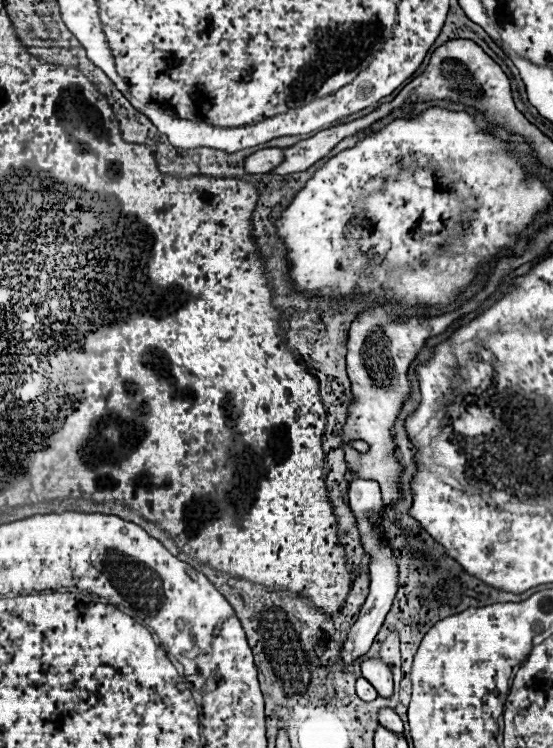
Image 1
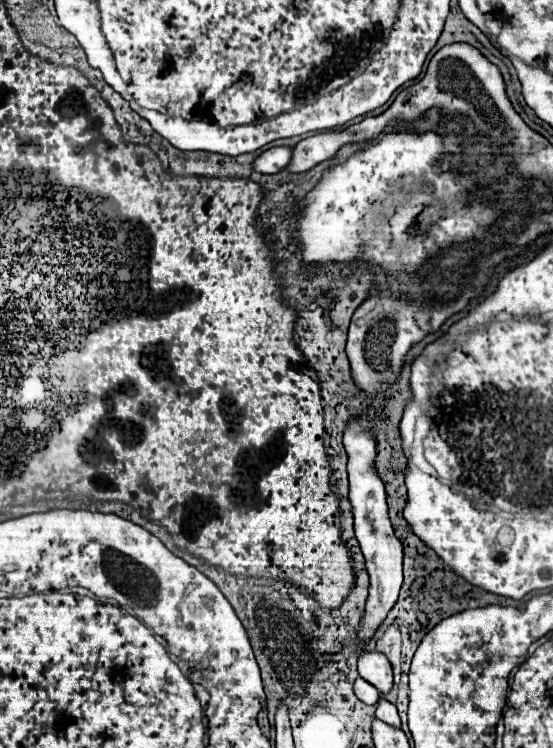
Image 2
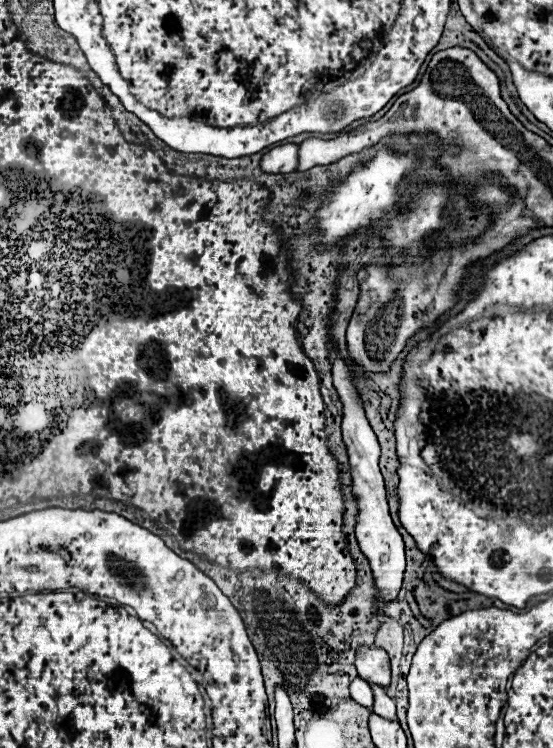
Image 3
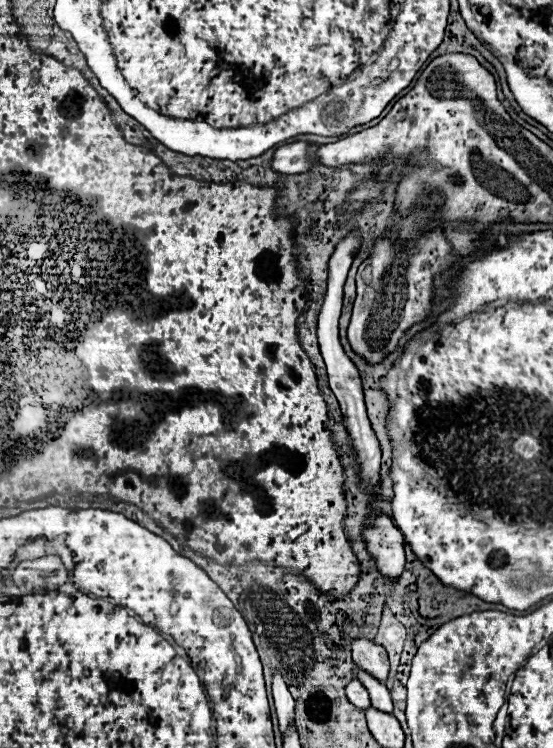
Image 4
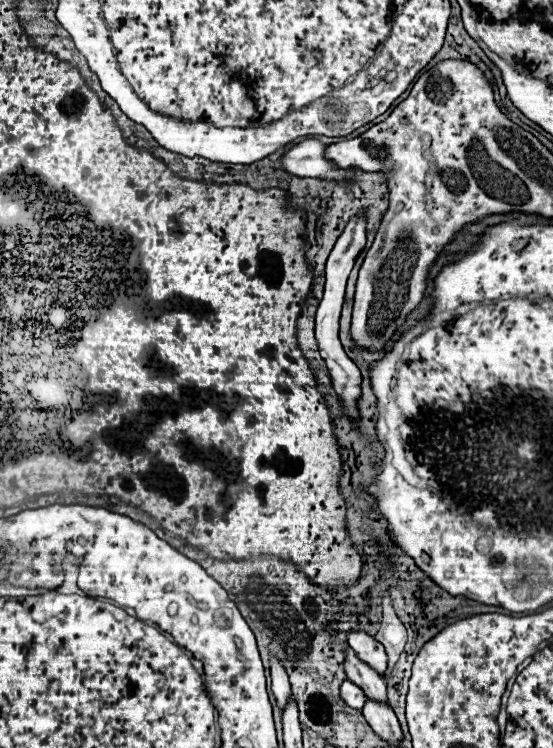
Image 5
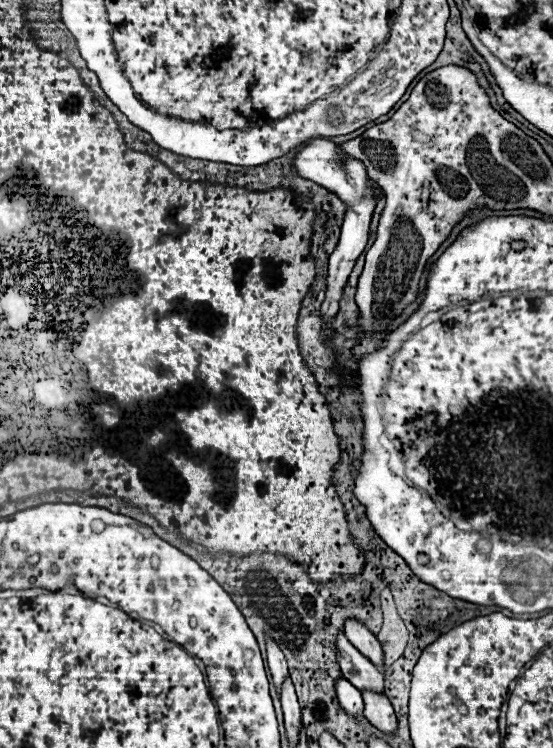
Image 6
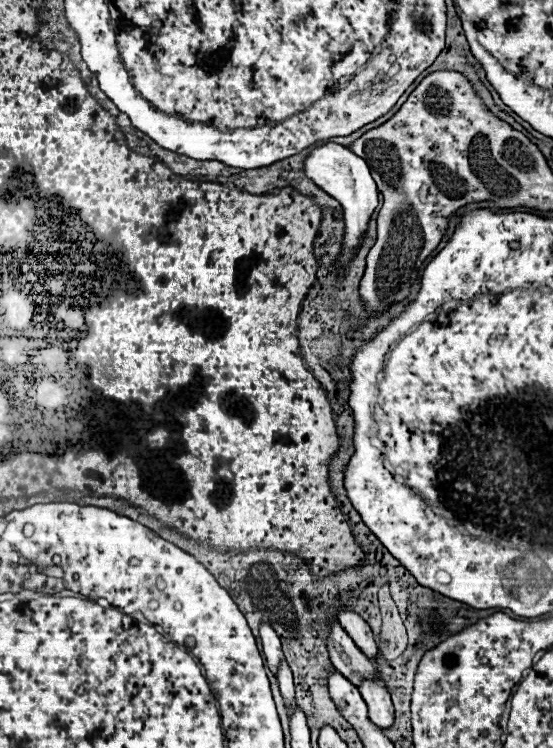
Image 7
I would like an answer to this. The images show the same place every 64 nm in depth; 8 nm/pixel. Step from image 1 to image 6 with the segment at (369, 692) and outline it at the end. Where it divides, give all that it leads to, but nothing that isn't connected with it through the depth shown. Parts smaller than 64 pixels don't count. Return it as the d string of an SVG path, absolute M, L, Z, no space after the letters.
M344 678L336 682L336 696L348 714L352 714L352 716L362 714L362 710L364 710L362 692L358 688L354 688L350 682L346 682Z

